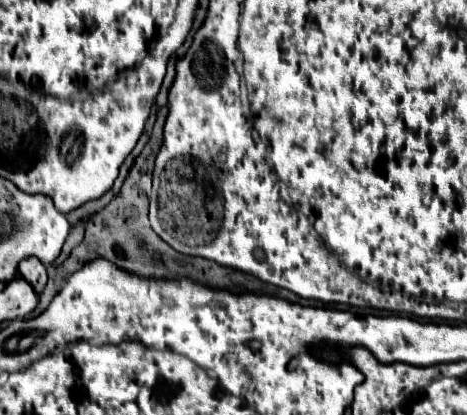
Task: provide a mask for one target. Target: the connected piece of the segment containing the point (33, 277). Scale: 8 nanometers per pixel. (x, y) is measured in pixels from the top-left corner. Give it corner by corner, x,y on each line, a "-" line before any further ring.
27,257
25,261
21,261
19,273
23,279
27,279
33,285
33,289
37,293
41,293
45,289
47,269
45,269
45,265
41,265
41,261
37,261
37,257

